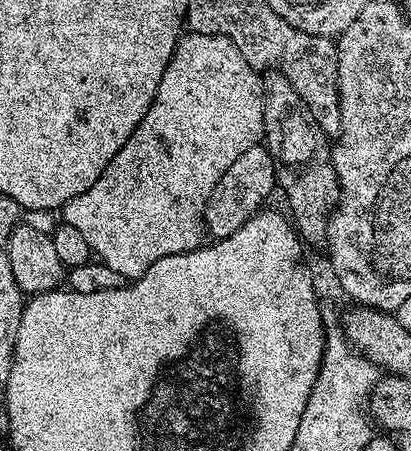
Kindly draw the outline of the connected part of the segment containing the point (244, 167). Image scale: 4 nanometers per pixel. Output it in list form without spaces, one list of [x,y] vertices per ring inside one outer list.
[[[258,145],[247,149],[247,153],[240,155],[231,164],[231,169],[219,177],[215,189],[207,197],[205,206],[204,221],[205,230],[214,240],[226,239],[235,233],[250,217],[257,214],[266,206],[265,198],[277,187],[277,174],[273,158],[269,155],[264,146]]]

